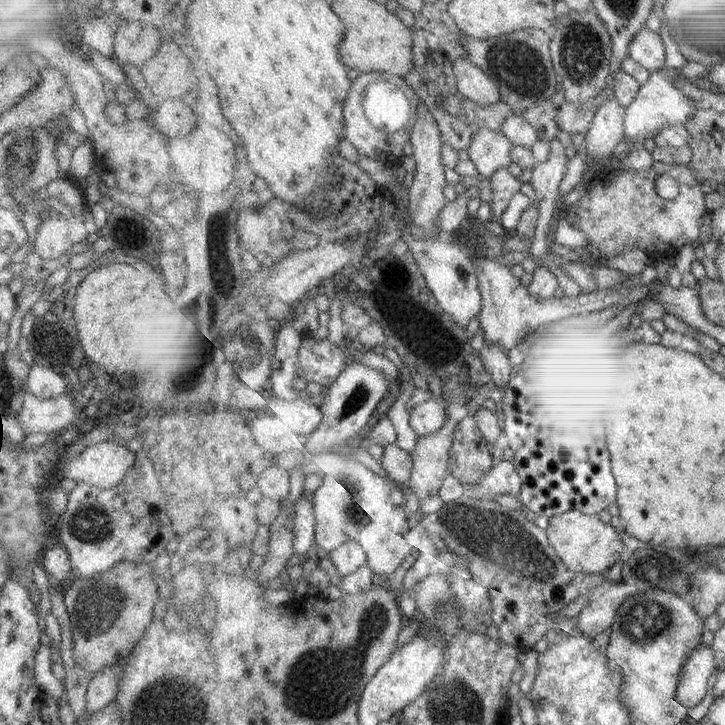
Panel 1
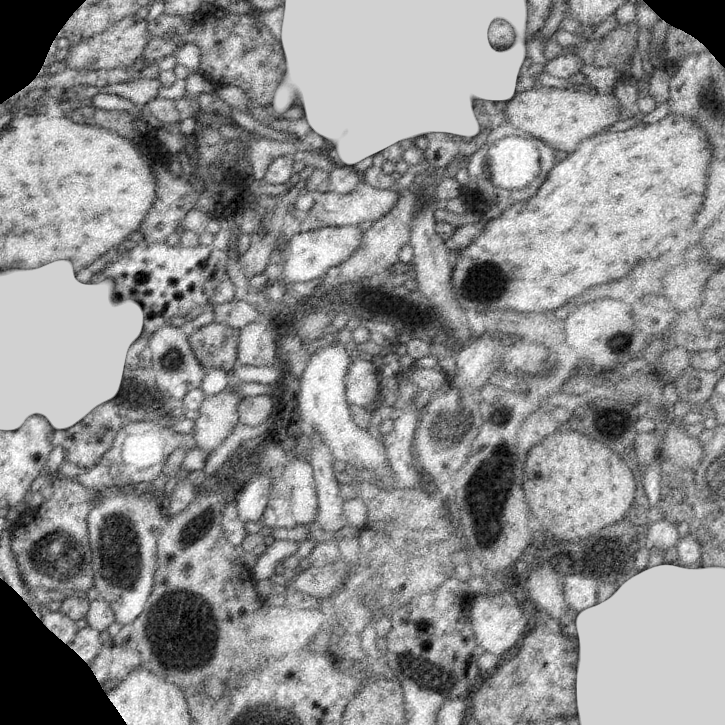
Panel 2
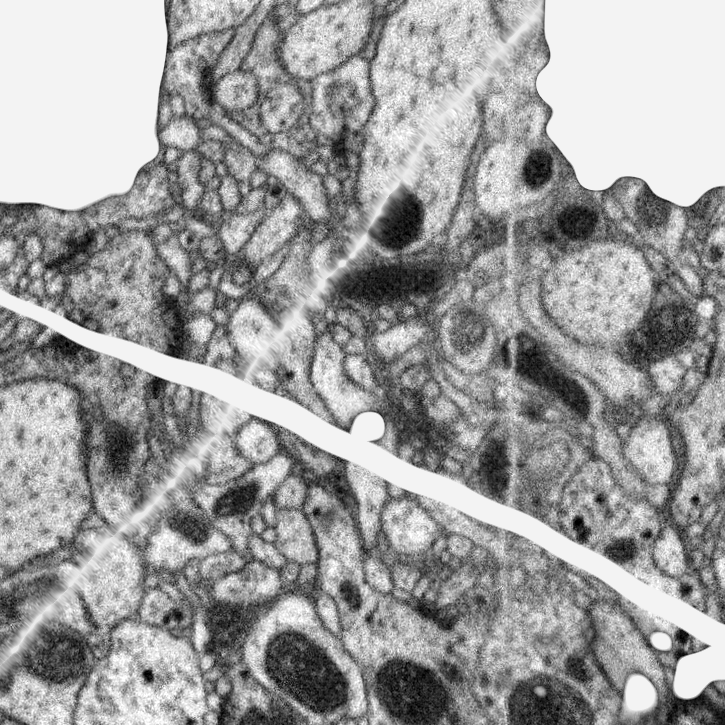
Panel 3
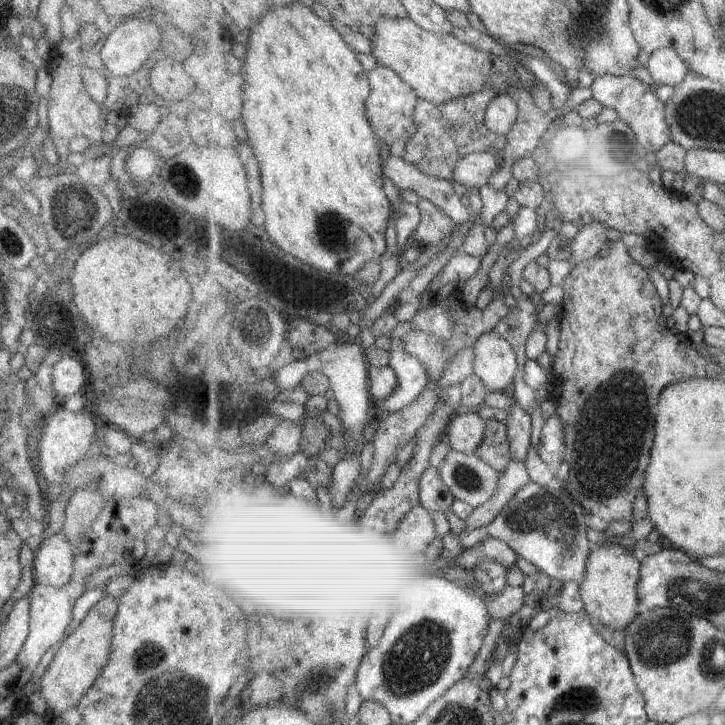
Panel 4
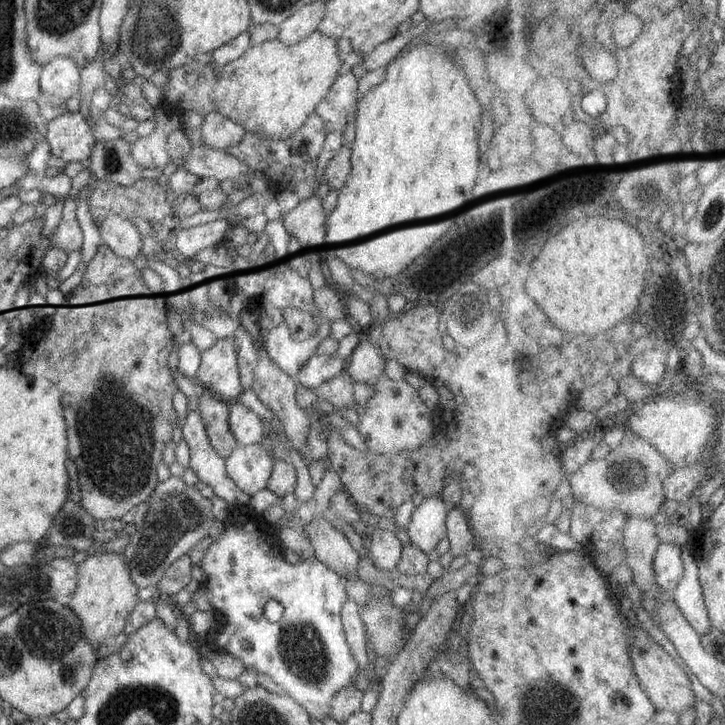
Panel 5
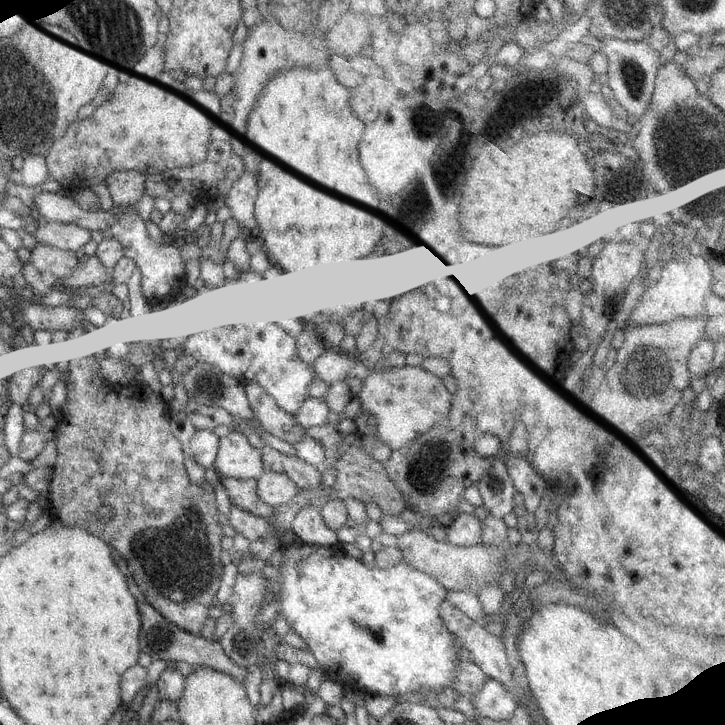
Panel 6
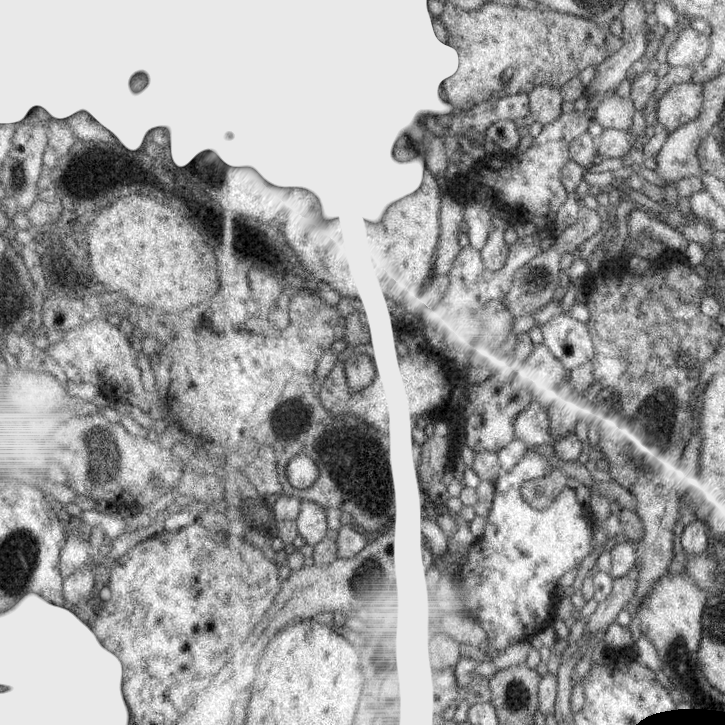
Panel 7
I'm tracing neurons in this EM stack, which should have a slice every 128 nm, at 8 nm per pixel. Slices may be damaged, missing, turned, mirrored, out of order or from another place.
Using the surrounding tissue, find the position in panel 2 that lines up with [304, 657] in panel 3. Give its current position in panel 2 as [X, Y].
[128, 532]

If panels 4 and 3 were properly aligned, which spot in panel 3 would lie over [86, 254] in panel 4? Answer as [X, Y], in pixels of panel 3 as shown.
[638, 251]

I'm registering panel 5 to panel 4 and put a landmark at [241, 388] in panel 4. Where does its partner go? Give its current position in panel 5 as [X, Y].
[482, 381]

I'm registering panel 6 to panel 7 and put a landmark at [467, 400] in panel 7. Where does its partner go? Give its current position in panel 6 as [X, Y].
[322, 451]

